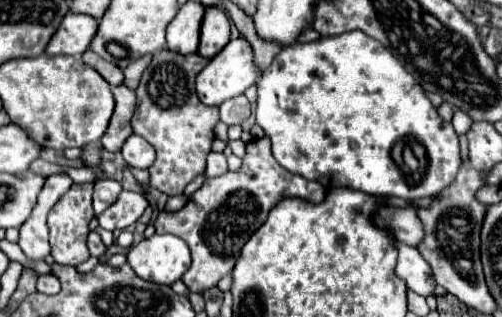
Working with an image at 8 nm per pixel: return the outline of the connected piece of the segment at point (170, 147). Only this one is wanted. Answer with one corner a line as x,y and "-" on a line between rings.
164,49
154,55
136,89
138,107
132,117
132,129
156,149
156,161
148,169
150,187
166,195
182,195
184,187
206,169
214,127
220,121
218,107
200,103
194,91
194,79
206,65
208,59
198,53
180,55

